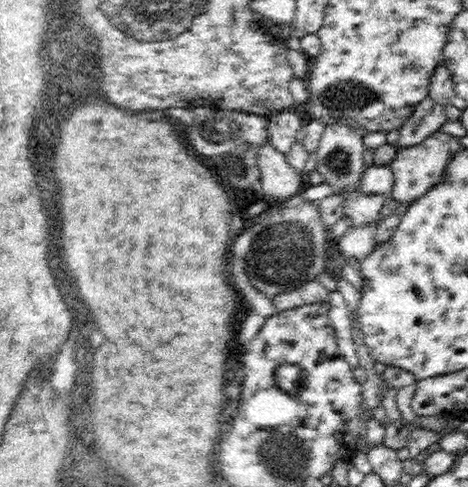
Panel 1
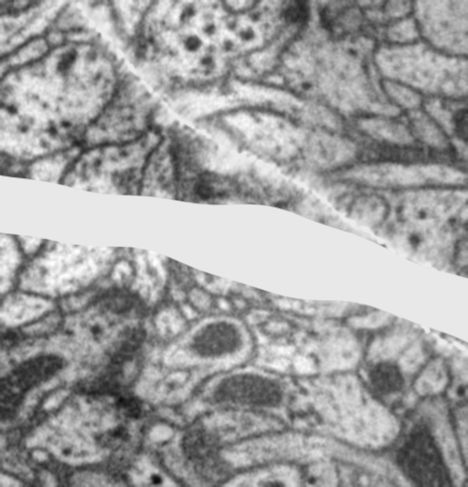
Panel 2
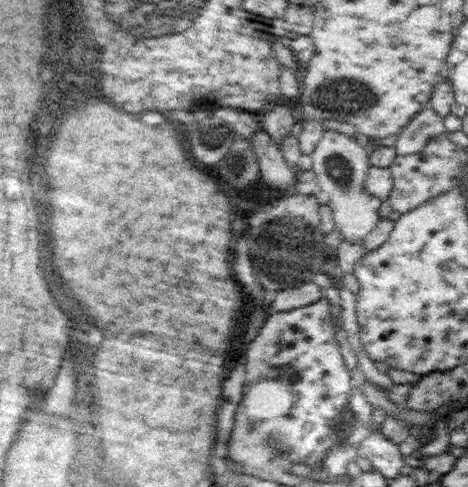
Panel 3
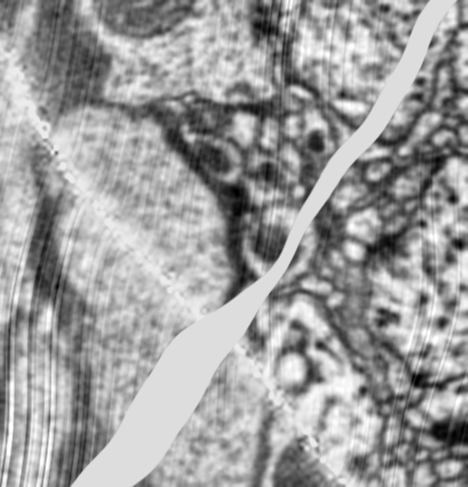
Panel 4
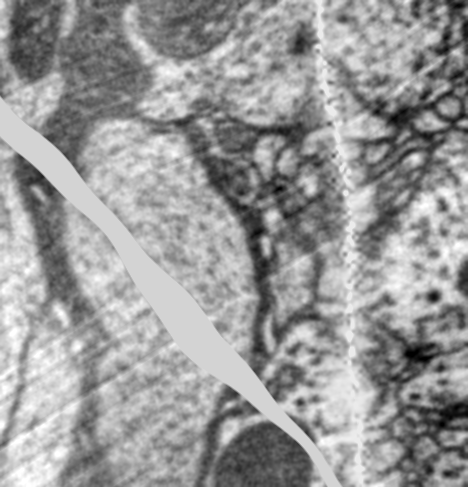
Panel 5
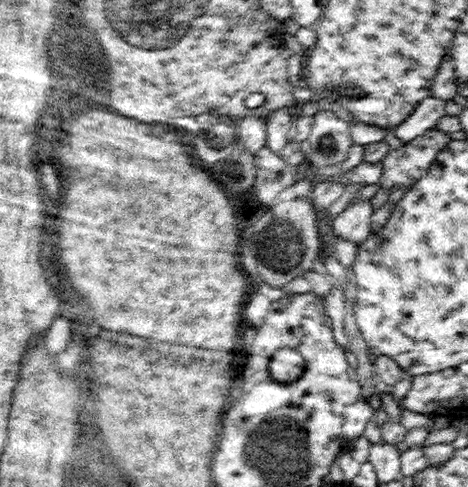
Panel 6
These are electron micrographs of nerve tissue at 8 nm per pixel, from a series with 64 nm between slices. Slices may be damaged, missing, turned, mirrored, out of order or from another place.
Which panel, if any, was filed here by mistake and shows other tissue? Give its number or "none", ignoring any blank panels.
2

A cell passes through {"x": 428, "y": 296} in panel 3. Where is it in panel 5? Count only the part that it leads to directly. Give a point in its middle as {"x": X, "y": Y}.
{"x": 449, "y": 272}

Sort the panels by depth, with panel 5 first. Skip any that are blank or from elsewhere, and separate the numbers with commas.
5, 4, 6, 1, 3

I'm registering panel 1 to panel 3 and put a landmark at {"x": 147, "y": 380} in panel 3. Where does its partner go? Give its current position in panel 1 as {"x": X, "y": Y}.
{"x": 140, "y": 383}

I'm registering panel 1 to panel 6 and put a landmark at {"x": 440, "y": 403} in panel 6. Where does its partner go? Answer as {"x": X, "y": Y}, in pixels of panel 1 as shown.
{"x": 444, "y": 407}

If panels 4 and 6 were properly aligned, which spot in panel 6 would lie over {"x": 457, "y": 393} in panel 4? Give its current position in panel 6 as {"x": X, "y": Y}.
{"x": 446, "y": 381}

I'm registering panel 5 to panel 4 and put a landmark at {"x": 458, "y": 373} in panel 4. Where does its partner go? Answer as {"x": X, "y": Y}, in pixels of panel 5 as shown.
{"x": 455, "y": 347}

